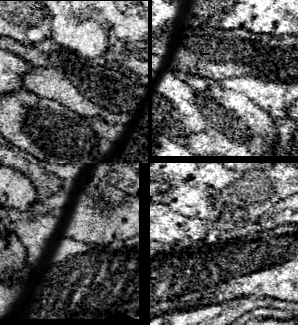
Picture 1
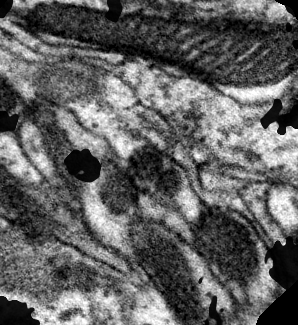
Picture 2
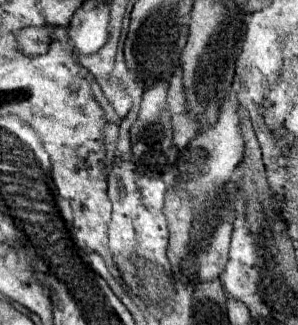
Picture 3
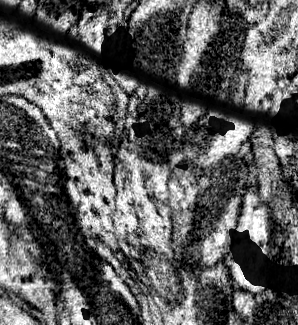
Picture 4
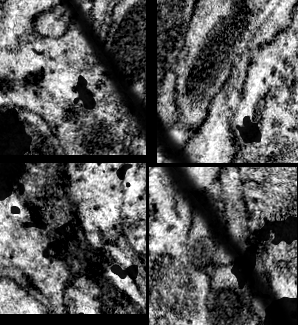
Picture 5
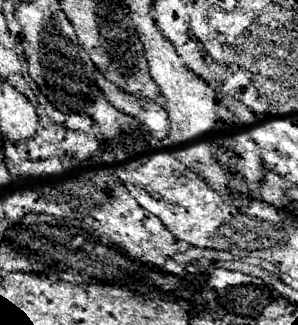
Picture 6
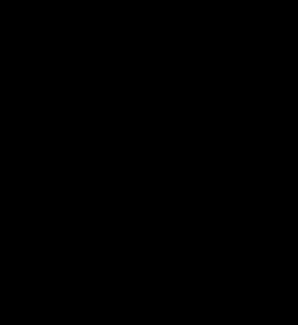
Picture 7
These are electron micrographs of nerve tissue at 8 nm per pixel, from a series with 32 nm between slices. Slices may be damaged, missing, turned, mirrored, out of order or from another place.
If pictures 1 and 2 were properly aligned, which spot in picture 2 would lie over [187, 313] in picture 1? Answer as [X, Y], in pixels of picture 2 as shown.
[175, 0]

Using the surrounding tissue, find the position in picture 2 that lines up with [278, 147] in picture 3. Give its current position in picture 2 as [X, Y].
[72, 267]

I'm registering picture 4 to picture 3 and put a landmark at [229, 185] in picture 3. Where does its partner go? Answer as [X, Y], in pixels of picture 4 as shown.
[237, 162]

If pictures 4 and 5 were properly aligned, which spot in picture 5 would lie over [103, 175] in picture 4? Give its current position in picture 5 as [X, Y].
[110, 170]

